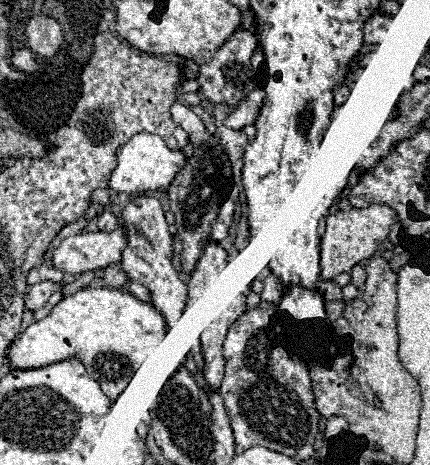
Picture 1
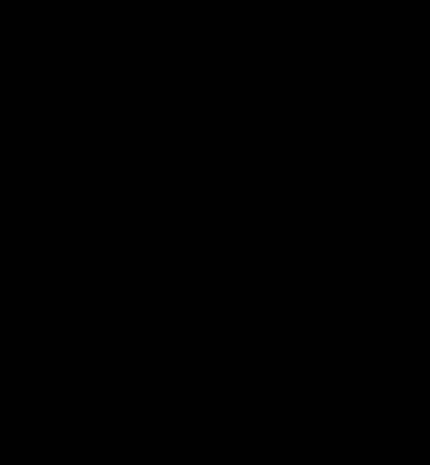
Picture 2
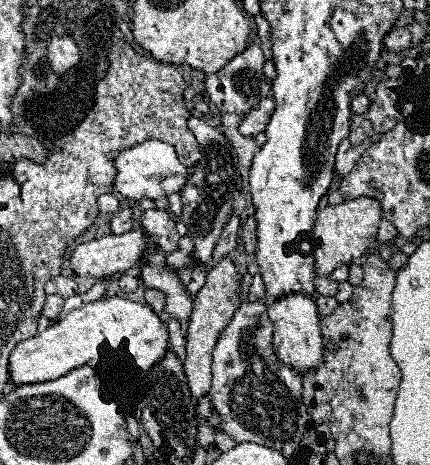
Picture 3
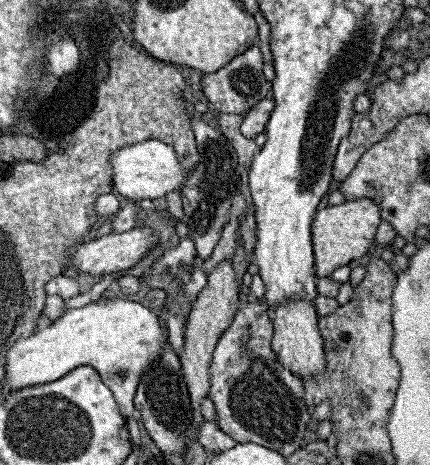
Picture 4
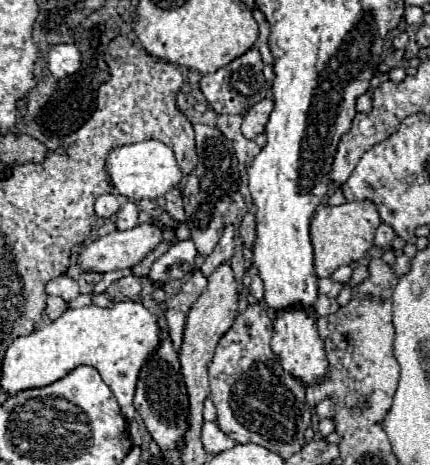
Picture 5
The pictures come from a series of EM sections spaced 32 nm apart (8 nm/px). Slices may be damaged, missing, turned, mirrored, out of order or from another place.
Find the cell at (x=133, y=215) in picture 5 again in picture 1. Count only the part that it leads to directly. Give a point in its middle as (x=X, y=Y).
(x=108, y=221)

